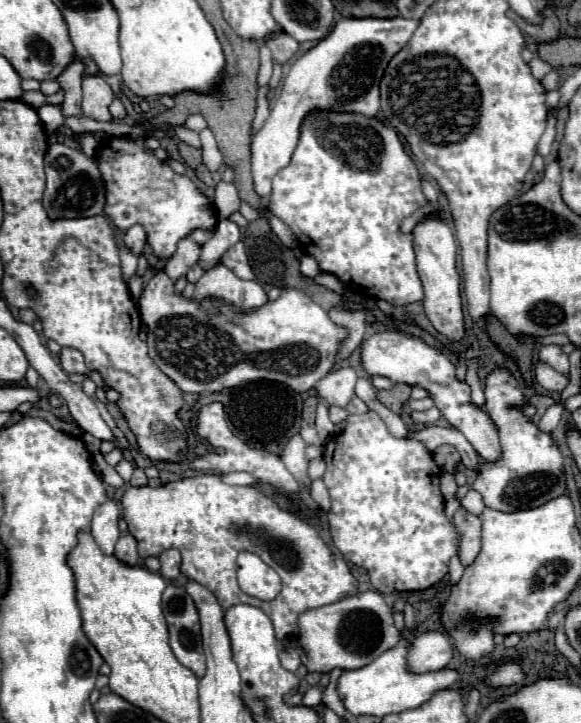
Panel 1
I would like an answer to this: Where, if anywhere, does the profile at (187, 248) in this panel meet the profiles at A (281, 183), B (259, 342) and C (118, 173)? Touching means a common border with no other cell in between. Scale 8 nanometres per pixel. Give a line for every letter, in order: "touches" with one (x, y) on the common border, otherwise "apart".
A: apart
B: touches (168, 275)
C: touches (187, 236)

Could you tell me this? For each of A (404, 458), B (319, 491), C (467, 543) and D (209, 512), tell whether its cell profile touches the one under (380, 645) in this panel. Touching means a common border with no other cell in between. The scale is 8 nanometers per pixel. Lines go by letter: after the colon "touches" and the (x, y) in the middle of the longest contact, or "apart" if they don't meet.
A: touches (377, 590)
B: apart
C: apart
D: touches (321, 606)

